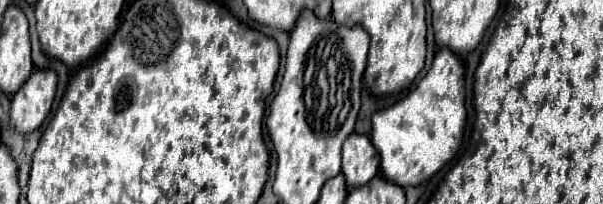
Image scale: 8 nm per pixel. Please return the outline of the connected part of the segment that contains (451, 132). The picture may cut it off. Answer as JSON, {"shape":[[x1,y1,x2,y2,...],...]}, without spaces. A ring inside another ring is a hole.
{"shape":[[440,49,430,71,420,79,416,89,388,109,374,113,370,139,380,153,380,171,384,179,400,185,420,185,442,169,458,151,466,123,464,107,464,67,460,59]]}

